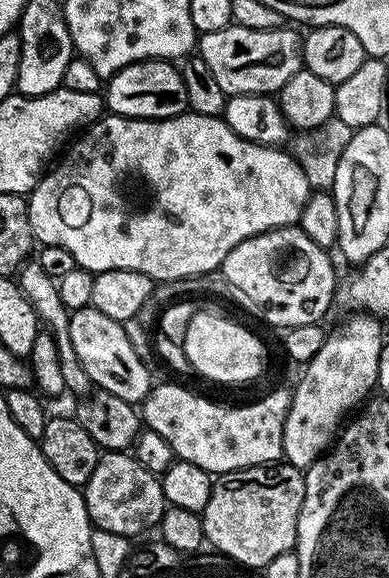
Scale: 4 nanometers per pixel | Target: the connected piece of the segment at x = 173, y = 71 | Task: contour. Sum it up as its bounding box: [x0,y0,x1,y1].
[105,60,188,120]

